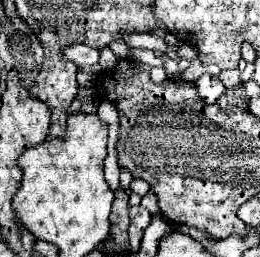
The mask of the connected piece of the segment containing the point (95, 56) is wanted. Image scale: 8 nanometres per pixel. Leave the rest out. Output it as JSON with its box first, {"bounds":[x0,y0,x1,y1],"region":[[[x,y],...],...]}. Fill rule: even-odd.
{"bounds":[64,44,100,68],"region":[[[82,44],[70,46],[70,50],[64,50],[64,52],[66,52],[64,58],[76,62],[80,68],[90,66],[90,64],[98,64],[98,60],[100,60],[100,50],[98,48],[90,48],[90,46],[82,46]]]}

